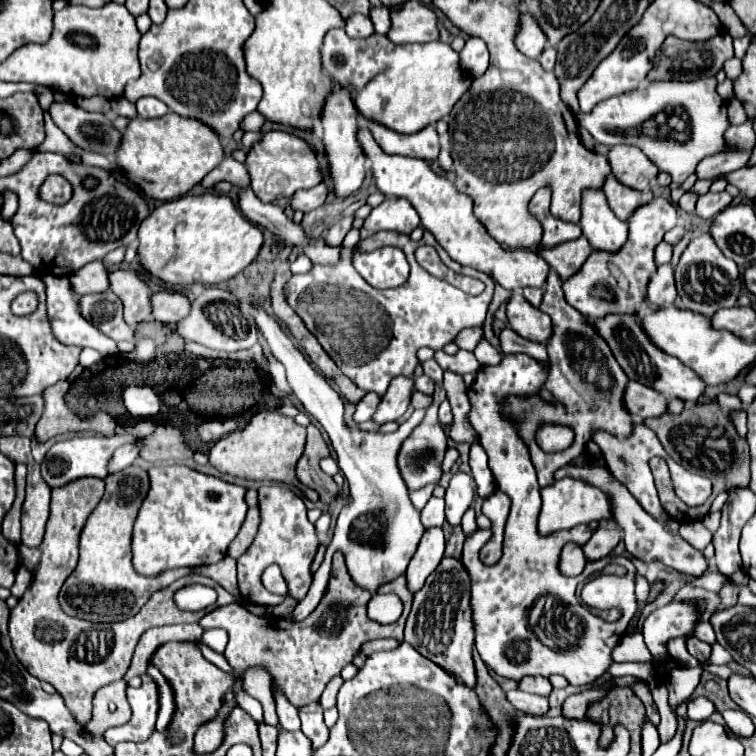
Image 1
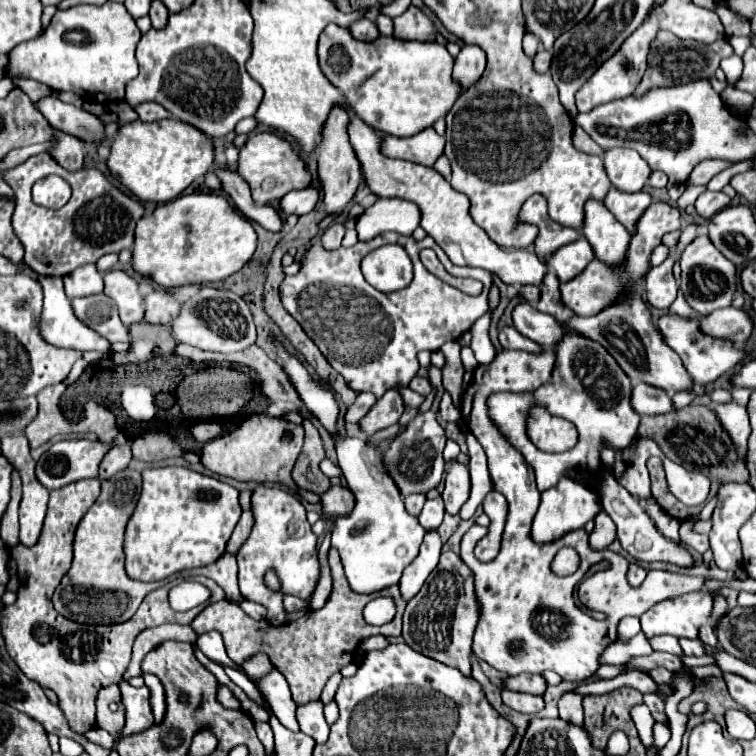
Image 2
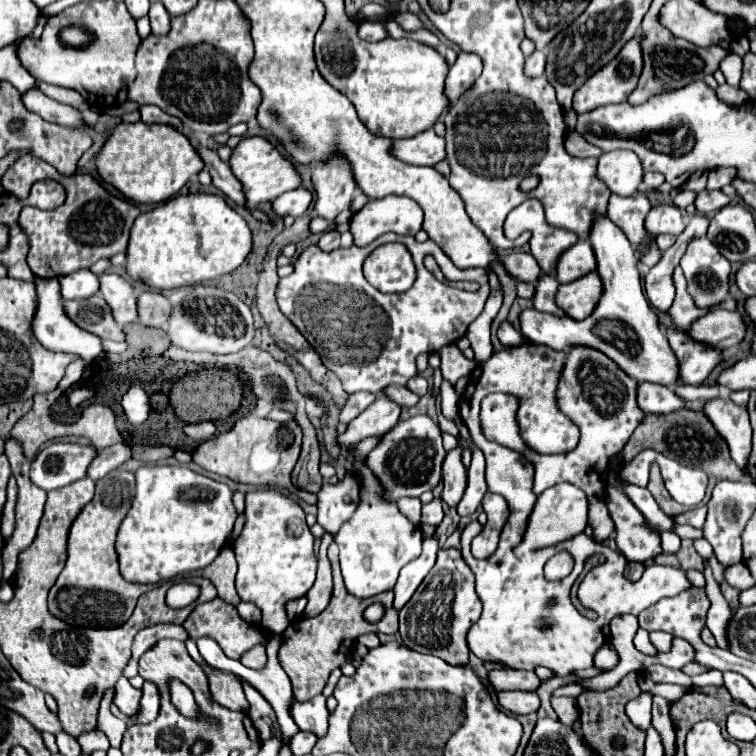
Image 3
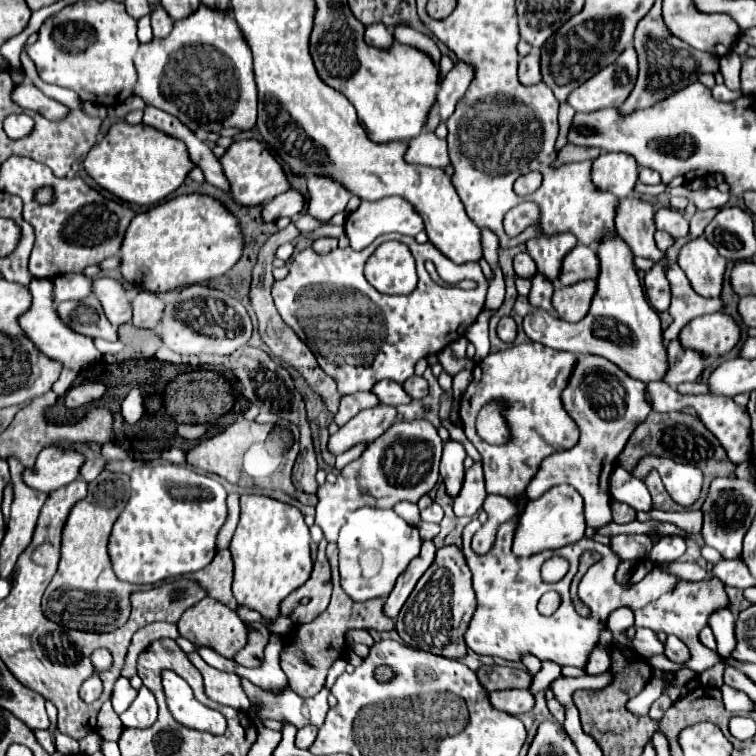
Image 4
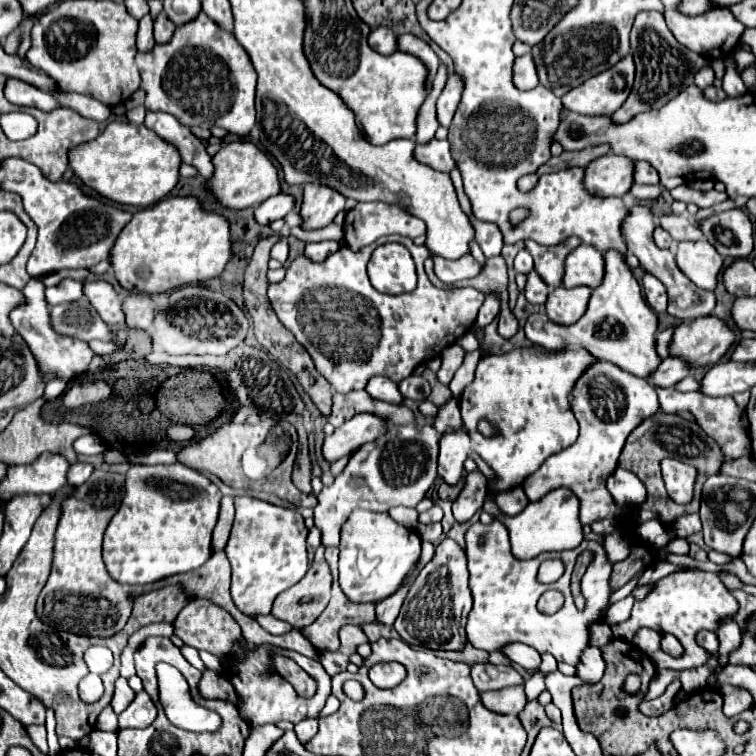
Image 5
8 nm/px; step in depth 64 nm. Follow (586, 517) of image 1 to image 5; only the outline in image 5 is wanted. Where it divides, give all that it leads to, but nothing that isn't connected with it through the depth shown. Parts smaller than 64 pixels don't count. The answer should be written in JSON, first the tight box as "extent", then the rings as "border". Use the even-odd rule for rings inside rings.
{"extent":[482,488,582,560],"border":[[[558,488],[548,492],[542,500],[530,502],[520,514],[508,516],[498,510],[494,502],[494,494],[488,492],[486,502],[482,506],[484,512],[494,516],[498,522],[502,522],[510,534],[510,544],[512,544],[512,554],[520,560],[536,558],[542,552],[560,552],[560,550],[572,550],[582,542],[582,524],[578,520],[578,498],[566,490]]]}

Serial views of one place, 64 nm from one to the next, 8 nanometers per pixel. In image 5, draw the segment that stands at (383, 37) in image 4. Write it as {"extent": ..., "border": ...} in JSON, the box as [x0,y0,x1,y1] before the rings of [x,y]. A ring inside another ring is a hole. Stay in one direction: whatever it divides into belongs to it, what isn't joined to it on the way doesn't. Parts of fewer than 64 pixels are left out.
{"extent":[368,26,398,54],"border":[[[380,26],[376,30],[370,32],[368,36],[368,44],[380,52],[380,54],[392,54],[392,50],[398,50],[398,42],[396,42],[396,34],[392,28],[386,28],[386,26]]]}

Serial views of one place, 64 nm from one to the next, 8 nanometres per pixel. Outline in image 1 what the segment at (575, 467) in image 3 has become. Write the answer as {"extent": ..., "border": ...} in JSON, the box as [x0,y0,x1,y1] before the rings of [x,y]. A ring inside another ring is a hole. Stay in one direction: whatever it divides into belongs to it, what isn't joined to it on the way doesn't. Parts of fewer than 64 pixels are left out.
{"extent":[502,270,632,560],"border":[[[550,270],[544,298],[540,304],[540,310],[546,312],[552,318],[554,324],[554,336],[548,342],[548,358],[550,358],[550,374],[544,384],[544,390],[552,394],[552,398],[560,398],[564,406],[552,406],[552,402],[544,402],[540,398],[540,390],[532,396],[508,396],[502,400],[502,412],[510,416],[516,424],[518,436],[528,446],[532,464],[538,474],[540,488],[552,486],[554,472],[562,466],[572,464],[574,458],[580,458],[586,454],[586,446],[592,440],[592,430],[608,430],[610,434],[616,434],[616,438],[628,438],[632,432],[632,416],[628,410],[624,410],[624,386],[628,384],[628,376],[618,366],[616,358],[612,356],[608,344],[594,332],[592,326],[588,326],[586,318],[574,310],[562,294],[562,280],[560,276]],[[544,422],[554,424],[566,424],[572,426],[576,432],[574,444],[562,452],[556,454],[544,454],[538,444],[534,442],[534,432]],[[608,518],[608,522],[598,522],[598,528],[594,530],[592,538],[584,544],[584,554],[588,560],[598,560],[612,552],[612,548],[620,542],[622,534],[614,520]]]}

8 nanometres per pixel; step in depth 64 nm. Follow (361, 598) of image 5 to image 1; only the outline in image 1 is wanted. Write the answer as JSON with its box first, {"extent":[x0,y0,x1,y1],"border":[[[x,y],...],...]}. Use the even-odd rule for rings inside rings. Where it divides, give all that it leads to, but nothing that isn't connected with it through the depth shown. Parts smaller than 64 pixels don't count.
{"extent":[254,310,424,621],"border":[[[264,310],[254,312],[256,322],[274,354],[276,360],[280,360],[286,368],[286,378],[296,394],[296,398],[302,402],[308,414],[312,414],[322,428],[328,432],[330,442],[338,454],[338,466],[348,480],[350,486],[350,504],[342,508],[334,538],[327,547],[324,560],[313,576],[313,581],[306,597],[301,600],[293,610],[290,618],[294,621],[302,621],[322,599],[327,588],[331,560],[335,551],[344,554],[348,574],[352,582],[368,592],[376,592],[382,584],[396,580],[400,574],[404,574],[408,562],[412,560],[418,542],[424,534],[424,526],[420,522],[420,512],[414,510],[408,490],[404,486],[404,480],[396,466],[396,454],[404,438],[422,422],[424,410],[416,410],[406,422],[400,424],[400,428],[392,434],[380,434],[380,432],[362,432],[356,428],[346,428],[342,416],[344,416],[344,398],[324,380],[322,374],[318,374],[312,364],[304,358],[304,354],[298,350],[294,340],[282,332],[280,324],[274,316],[268,316]]]}

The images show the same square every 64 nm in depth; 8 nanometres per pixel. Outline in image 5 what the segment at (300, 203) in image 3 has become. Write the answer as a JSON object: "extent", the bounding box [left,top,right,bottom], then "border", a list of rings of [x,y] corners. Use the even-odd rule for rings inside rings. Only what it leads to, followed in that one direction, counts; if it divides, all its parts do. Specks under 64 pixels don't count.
{"extent":[254,194,294,224],"border":[[[276,194],[272,198],[268,198],[266,202],[262,202],[260,206],[256,206],[254,210],[254,218],[258,224],[270,224],[278,218],[284,218],[294,206],[294,198],[286,196],[286,194]]]}

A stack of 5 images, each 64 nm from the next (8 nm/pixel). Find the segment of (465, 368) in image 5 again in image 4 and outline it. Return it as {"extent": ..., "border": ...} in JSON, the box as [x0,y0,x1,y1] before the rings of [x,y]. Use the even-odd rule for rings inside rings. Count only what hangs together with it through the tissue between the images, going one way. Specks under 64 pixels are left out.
{"extent":[452,370,472,400],"border":[[[462,370],[460,374],[456,374],[456,378],[452,382],[452,396],[454,396],[454,400],[460,398],[460,394],[466,390],[470,380],[472,380],[472,372],[470,370]]]}

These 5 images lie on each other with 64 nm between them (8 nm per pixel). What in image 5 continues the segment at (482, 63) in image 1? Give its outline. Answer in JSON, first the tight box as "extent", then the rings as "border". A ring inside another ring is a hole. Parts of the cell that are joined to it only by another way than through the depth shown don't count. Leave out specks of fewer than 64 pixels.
{"extent":[436,74,462,128],"border":[[[456,74],[448,76],[448,82],[438,98],[438,104],[436,104],[436,112],[438,112],[438,122],[440,126],[448,128],[452,118],[454,118],[454,112],[456,112],[456,106],[460,102],[460,94],[462,94],[462,82]]]}

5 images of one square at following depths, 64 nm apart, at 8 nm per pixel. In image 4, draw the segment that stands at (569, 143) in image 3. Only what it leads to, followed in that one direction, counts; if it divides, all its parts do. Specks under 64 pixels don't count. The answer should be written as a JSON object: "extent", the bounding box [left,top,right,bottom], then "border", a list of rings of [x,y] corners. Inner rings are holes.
{"extent":[554,146,602,168],"border":[[[564,146],[554,162],[554,168],[556,166],[562,166],[562,164],[568,164],[568,162],[584,162],[584,160],[594,160],[602,154],[602,150],[599,148],[584,148],[584,146]]]}

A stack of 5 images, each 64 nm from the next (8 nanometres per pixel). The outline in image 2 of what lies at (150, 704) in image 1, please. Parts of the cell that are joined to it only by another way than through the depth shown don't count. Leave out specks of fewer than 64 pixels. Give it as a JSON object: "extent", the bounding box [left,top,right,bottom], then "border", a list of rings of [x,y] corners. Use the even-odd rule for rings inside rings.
{"extent":[84,680,152,749],"border":[[[126,680],[120,684],[122,703],[126,709],[126,726],[122,736],[142,732],[148,726],[152,726],[152,714],[150,714],[150,704],[148,704],[148,688],[134,688]],[[93,728],[84,734],[84,736],[104,748],[112,749],[114,738],[105,730],[99,728]]]}

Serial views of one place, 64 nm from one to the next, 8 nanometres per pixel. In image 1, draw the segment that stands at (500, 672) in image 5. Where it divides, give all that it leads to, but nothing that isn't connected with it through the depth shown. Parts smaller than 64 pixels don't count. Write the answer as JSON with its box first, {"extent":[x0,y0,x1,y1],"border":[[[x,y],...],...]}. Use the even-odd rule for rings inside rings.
{"extent":[518,676,552,696],"border":[[[528,676],[528,678],[522,678],[518,682],[518,688],[524,690],[524,692],[530,692],[530,694],[538,694],[538,696],[548,696],[552,686],[550,686],[550,680],[544,678],[544,676]]]}

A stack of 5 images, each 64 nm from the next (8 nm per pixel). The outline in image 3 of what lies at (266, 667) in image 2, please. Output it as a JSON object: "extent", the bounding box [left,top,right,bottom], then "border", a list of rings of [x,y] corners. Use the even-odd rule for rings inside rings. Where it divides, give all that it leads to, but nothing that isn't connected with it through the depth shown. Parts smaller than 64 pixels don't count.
{"extent":[240,644,266,670],"border":[[[264,644],[254,646],[252,650],[248,650],[248,654],[242,654],[240,662],[242,662],[244,666],[248,666],[248,668],[254,668],[254,670],[264,668],[264,664],[266,664],[266,652],[264,652]]]}

